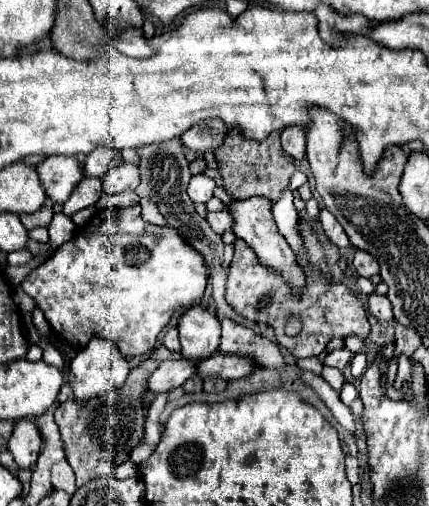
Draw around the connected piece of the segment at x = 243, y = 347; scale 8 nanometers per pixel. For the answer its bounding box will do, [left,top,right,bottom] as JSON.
[220,321,284,369]

